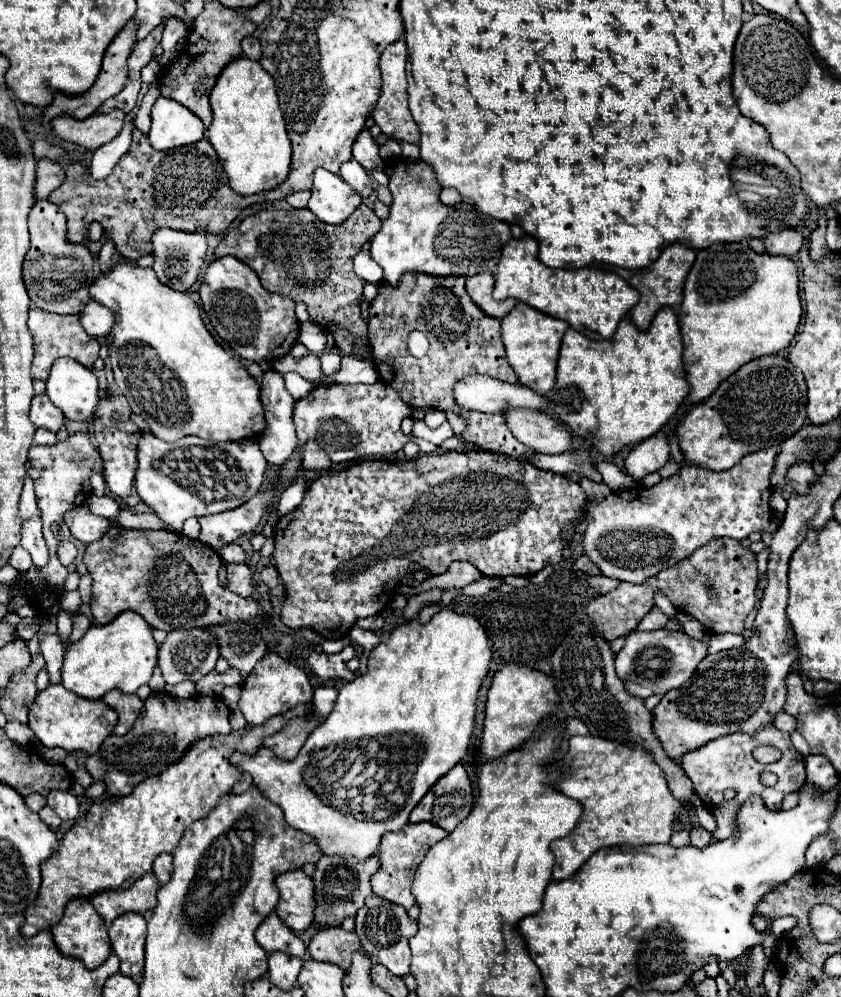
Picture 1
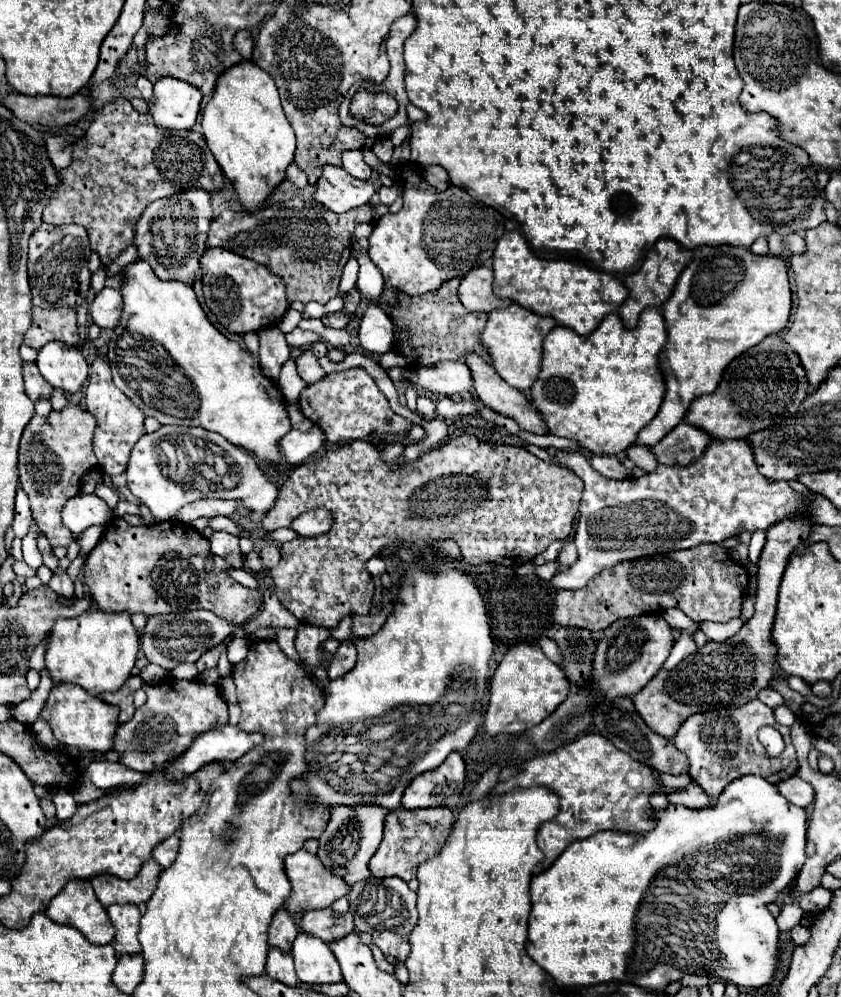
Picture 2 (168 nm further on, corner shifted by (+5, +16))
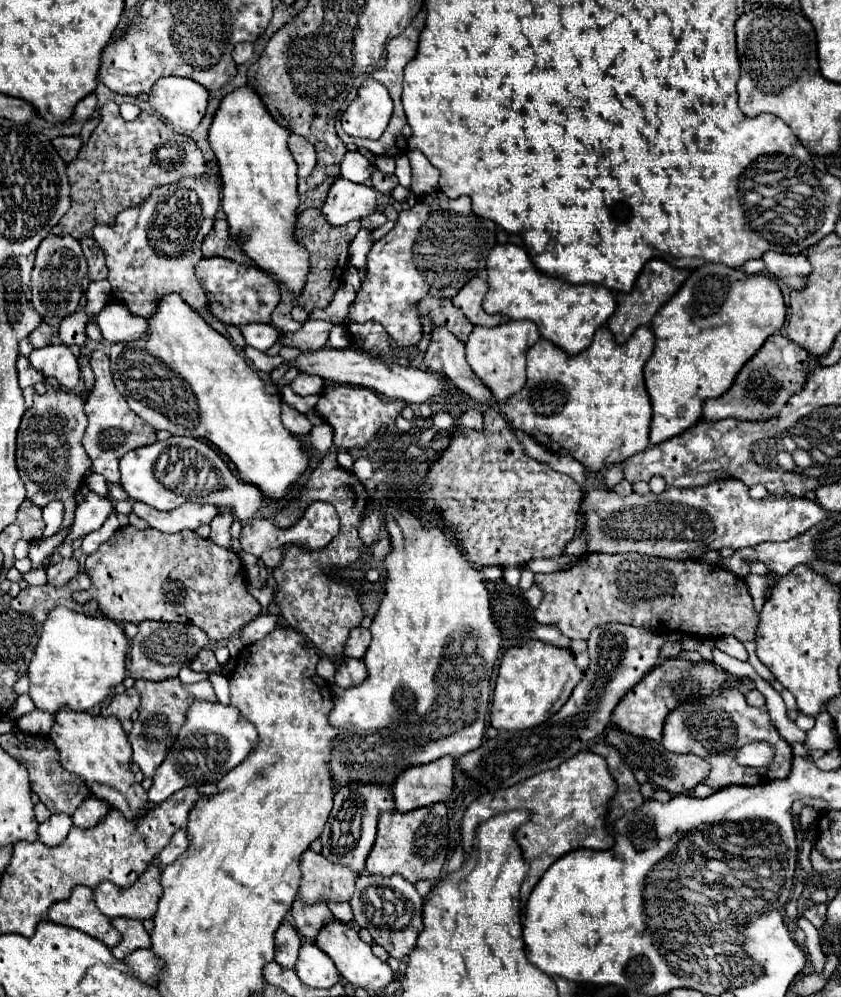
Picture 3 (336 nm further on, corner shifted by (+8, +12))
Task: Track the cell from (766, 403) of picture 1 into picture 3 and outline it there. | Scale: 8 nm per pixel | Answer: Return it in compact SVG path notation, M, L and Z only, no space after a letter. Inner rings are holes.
M783 334L769 336L761 350L741 368L733 386L717 400L705 400L703 420L719 422L723 418L735 418L741 422L765 422L779 414L789 398L803 390L809 374L809 354L787 340Z

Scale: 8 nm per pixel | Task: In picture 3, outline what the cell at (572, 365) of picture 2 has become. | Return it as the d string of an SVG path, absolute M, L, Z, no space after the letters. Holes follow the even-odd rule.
M601 326L601 328L595 332L595 340L591 342L591 346L589 346L587 350L579 352L579 354L567 354L567 352L563 352L563 348L557 348L557 344L541 338L541 340L527 352L527 374L529 374L529 380L527 380L525 388L503 404L503 412L505 412L505 416L507 416L507 420L509 420L511 426L515 426L515 428L519 428L519 430L535 436L539 444L543 444L547 450L551 450L551 452L555 452L555 454L561 454L561 456L569 454L569 456L573 456L575 460L579 460L581 464L585 464L585 468L589 468L589 470L601 470L601 468L607 468L607 466L611 466L611 464L619 464L619 462L627 460L629 456L633 456L633 454L637 454L637 452L641 452L641 450L645 450L645 448L649 446L651 398L649 398L647 388L645 388L643 368L645 368L645 362L647 362L647 360L651 358L651 354L653 354L653 346L655 346L655 338L653 338L653 332L651 332L649 326L639 326L639 328L635 330L635 334L633 334L625 344L617 344L617 342L613 340L613 336L611 336L611 330L609 330L607 326Z

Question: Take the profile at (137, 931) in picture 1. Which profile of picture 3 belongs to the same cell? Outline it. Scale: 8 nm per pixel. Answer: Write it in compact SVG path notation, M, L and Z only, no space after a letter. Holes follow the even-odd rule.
M113 918L111 924L121 932L121 942L111 948L113 956L117 960L125 960L127 954L139 950L139 948L149 948L151 940L147 930L143 928L141 920L133 920L133 918Z

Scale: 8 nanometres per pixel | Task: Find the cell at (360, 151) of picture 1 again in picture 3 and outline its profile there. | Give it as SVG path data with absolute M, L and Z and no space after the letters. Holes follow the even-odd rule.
M379 168L373 170L371 182L373 182L373 188L375 188L375 190L379 190L381 194L387 194L387 196L389 196L391 190L397 186L397 178L395 178L395 176L393 176L393 178L391 178L391 176L385 176Z

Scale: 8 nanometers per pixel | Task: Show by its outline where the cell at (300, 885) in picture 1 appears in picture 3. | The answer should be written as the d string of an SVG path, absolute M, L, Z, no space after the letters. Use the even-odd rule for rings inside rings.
M311 850L301 854L301 886L299 898L305 904L317 902L347 902L355 890L355 872L339 864L327 862L321 854Z

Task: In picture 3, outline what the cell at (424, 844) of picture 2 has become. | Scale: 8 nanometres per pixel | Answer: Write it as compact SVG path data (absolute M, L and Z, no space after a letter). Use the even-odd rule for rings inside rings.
M439 802L433 806L417 808L407 814L383 812L379 816L377 840L373 844L371 854L367 856L365 870L369 874L381 874L381 876L401 874L411 884L415 884L417 880L437 882L443 874L447 852L449 852L449 826L447 826L445 804Z

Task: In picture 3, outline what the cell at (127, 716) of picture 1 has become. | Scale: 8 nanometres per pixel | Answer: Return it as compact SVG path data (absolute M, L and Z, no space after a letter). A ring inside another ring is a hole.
M127 688L123 694L117 694L111 698L111 704L107 708L101 708L101 716L117 716L123 724L123 730L131 730L131 714L139 706L139 692L137 688Z

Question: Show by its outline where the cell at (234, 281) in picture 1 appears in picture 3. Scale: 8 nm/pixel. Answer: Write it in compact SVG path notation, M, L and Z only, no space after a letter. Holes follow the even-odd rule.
M201 258L195 266L195 274L201 280L211 314L227 326L245 326L251 322L271 322L271 314L279 304L279 286L263 270L247 264L237 264L227 258Z

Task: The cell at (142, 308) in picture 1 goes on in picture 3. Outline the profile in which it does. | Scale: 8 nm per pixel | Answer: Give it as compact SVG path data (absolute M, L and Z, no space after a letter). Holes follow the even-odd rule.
M165 294L159 298L155 312L147 318L147 336L113 344L109 358L119 394L127 398L129 408L143 422L155 430L209 440L231 458L241 480L257 484L267 498L283 498L305 472L309 456L303 450L299 438L291 436L279 418L279 388L273 384L273 390L269 390L269 386L233 348L233 344L215 332L195 310L191 310L179 294Z

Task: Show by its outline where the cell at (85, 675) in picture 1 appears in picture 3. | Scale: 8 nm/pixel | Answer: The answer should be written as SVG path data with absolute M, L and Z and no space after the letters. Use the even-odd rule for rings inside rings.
M65 606L55 608L53 612L47 614L47 620L43 624L43 634L39 638L39 644L27 668L29 682L31 682L29 694L35 706L55 714L63 706L69 706L71 710L89 710L101 704L109 696L111 688L123 682L127 652L129 652L129 638L125 636L123 628L113 620L105 616L83 616Z

